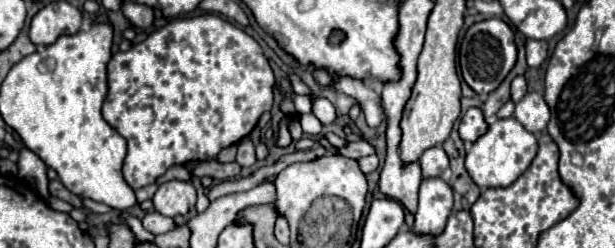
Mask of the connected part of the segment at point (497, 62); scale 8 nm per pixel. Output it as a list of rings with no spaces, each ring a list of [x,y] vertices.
[[[489,18],[473,24],[465,32],[465,38],[459,48],[459,66],[461,66],[463,80],[479,96],[487,96],[489,92],[493,92],[509,74],[509,70],[515,66],[515,60],[517,60],[517,46],[513,40],[513,32],[503,20]]]

